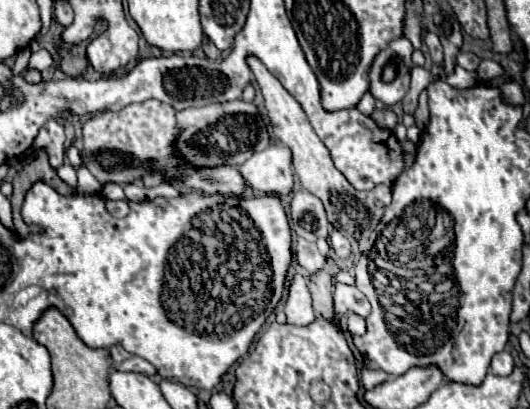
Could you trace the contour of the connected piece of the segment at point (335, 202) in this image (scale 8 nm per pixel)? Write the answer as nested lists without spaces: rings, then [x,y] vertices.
[[[253,55],[247,57],[247,65],[257,81],[257,85],[261,87],[263,99],[265,99],[265,109],[269,115],[269,123],[271,129],[275,133],[275,137],[291,149],[293,155],[293,167],[299,175],[301,185],[313,193],[315,197],[321,199],[321,203],[325,205],[325,211],[329,215],[329,221],[335,229],[339,229],[345,237],[349,239],[361,239],[367,233],[373,231],[373,227],[379,223],[383,211],[387,209],[387,205],[391,203],[391,187],[389,185],[377,185],[371,191],[357,191],[345,177],[343,173],[333,165],[331,153],[325,147],[325,143],[317,137],[317,133],[313,131],[305,111],[301,109],[301,105],[297,103],[297,99],[279,83],[277,77],[273,77],[267,67]]]

